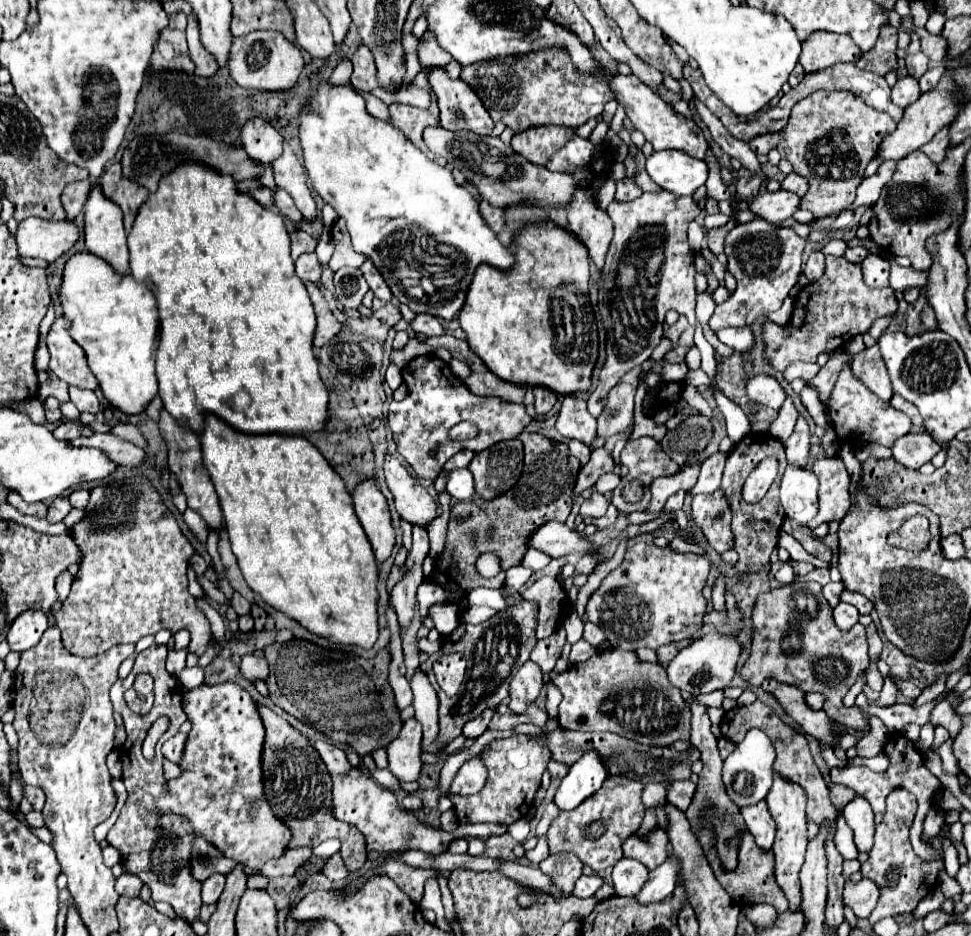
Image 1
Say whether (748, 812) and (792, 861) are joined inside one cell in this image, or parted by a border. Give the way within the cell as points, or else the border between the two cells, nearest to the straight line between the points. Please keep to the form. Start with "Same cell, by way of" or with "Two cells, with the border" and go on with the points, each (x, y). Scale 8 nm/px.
Two cells, with the border (764, 801), (767, 803), (767, 806), (769, 807), (769, 812), (771, 813), (773, 820), (776, 822), (776, 838), (772, 847), (772, 851)

